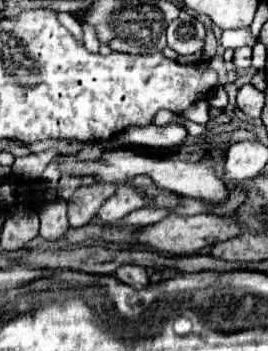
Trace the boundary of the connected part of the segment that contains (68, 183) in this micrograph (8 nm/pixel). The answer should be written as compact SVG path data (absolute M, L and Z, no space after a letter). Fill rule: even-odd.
M61 176L61 180L59 180L59 198L69 200L79 186L89 186L89 184L93 184L93 182L95 182L95 180L93 180L91 176L83 176L83 178Z

